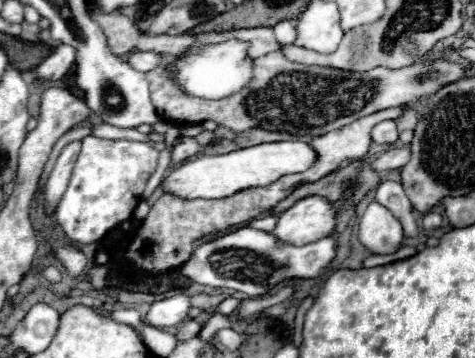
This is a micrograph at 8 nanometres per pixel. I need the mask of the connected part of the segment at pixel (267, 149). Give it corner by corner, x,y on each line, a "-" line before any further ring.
278,141
278,143
262,143
248,149
238,149
226,155
198,155
188,159
180,167
174,167
168,179
160,185
166,193
174,193
186,199
220,199
230,197
242,189
264,187
278,181
284,175
302,173
312,167
316,161
316,151
304,141

